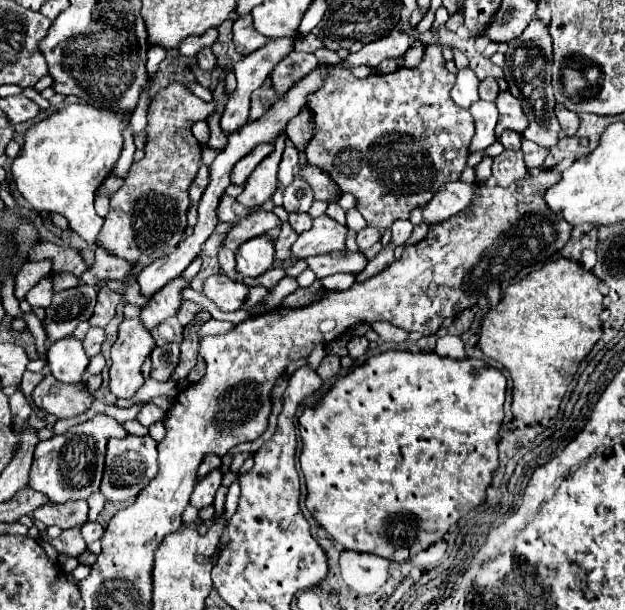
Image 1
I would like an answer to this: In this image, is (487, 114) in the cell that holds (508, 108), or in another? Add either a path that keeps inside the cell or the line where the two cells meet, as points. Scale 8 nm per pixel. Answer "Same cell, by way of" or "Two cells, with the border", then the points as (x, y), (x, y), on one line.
Two cells, with the border (495, 103), (496, 107), (498, 108), (498, 122), (495, 128), (496, 137), (498, 137)

